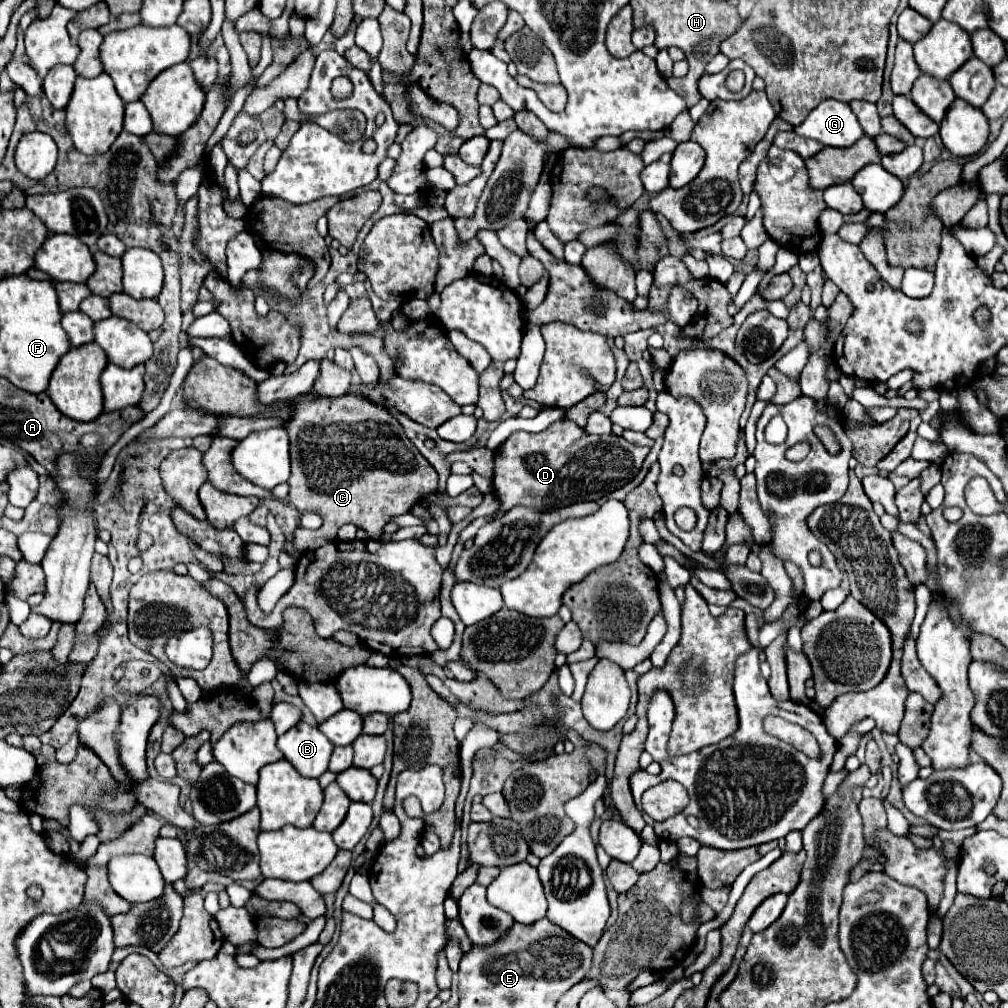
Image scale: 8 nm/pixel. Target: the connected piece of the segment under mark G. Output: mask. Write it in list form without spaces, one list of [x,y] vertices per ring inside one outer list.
[[[837,99],[819,103],[819,107],[815,107],[793,131],[829,147],[849,147],[865,135],[851,107]]]

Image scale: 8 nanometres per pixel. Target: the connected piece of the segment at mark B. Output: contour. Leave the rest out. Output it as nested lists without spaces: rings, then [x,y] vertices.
[[[303,721],[291,727],[287,733],[279,735],[277,747],[303,777],[323,775],[333,753],[329,739],[317,727],[311,727]]]

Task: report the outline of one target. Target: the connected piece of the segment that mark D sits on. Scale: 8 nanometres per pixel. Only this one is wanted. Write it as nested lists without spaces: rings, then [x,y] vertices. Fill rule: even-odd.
[[[569,419],[553,423],[553,427],[541,433],[519,431],[495,451],[493,493],[501,501],[501,507],[493,513],[493,519],[499,519],[511,507],[517,507],[517,505],[533,507],[537,511],[553,511],[553,509],[561,509],[561,507],[581,503],[581,501],[597,501],[605,497],[607,493],[627,485],[641,471],[641,465],[647,453],[649,453],[649,447],[631,445],[629,441],[617,435],[601,435],[601,437],[589,435],[581,427],[571,423]]]

